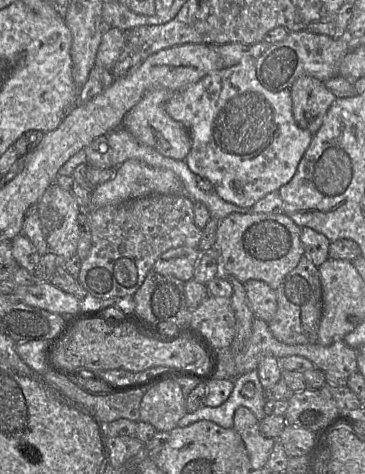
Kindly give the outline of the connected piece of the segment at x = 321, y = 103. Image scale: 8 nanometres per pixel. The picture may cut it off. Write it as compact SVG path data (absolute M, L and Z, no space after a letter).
M311 76L298 78L290 92L296 124L314 135L336 97L326 88L324 82Z

